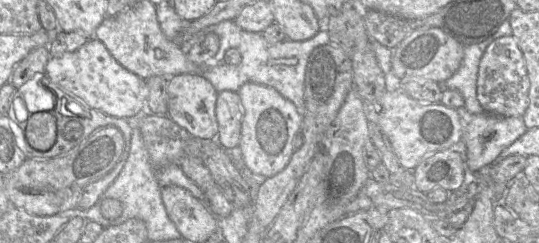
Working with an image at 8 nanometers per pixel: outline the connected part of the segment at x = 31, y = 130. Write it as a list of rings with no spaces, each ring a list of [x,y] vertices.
[[[36,112],[25,121],[24,134],[28,144],[37,151],[48,151],[56,142],[55,116],[48,112]]]

